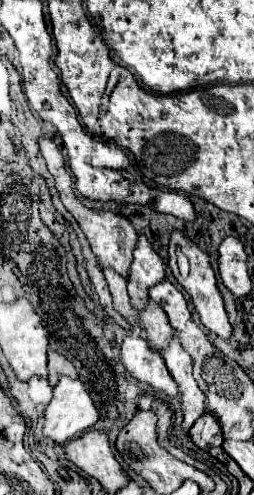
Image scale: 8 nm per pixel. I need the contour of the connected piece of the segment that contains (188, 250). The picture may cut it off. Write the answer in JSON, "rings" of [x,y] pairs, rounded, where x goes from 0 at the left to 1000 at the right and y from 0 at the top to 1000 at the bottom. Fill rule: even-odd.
{"rings":[[[669,461],[669,497],[661,497],[661,513],[669,513],[661,537],[669,537],[677,554],[685,554],[685,562],[693,562],[693,566],[717,574],[717,582],[748,594],[756,614],[764,614],[772,630],[787,634],[795,655],[803,655],[827,671],[858,675],[866,683],[906,683],[913,659],[906,659],[906,651],[898,651],[898,638],[890,638],[890,626],[882,626],[882,610],[874,610],[874,594],[866,594],[858,578],[850,578],[850,554],[843,554],[843,545],[835,545],[835,537],[827,537],[819,513],[811,513],[803,505],[787,505],[780,493],[764,493],[724,469],[685,465],[685,461]],[[693,505],[709,505],[709,509],[740,521],[740,529],[748,529],[748,549],[740,549],[740,558],[717,558],[709,545],[701,545],[701,533],[693,533]]]}

